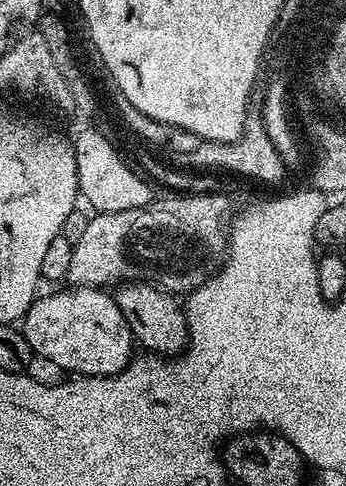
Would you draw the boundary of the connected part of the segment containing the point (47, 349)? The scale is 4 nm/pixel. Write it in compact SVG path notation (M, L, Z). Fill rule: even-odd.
M72 285L69 290L59 290L56 294L43 294L40 293L36 297L35 301L32 302L30 308L27 309L26 314L23 315L21 319L21 329L25 340L29 344L32 355L44 358L47 362L52 362L55 366L60 366L63 370L68 370L68 375L71 376L90 376L93 378L100 378L101 376L109 376L110 374L116 374L124 370L131 361L133 357L133 351L131 351L131 346L133 347L133 339L131 337L131 330L127 326L127 321L125 316L121 316L121 308L115 303L114 297L110 293L106 294L108 291L103 288L96 288L93 286L79 286Z

